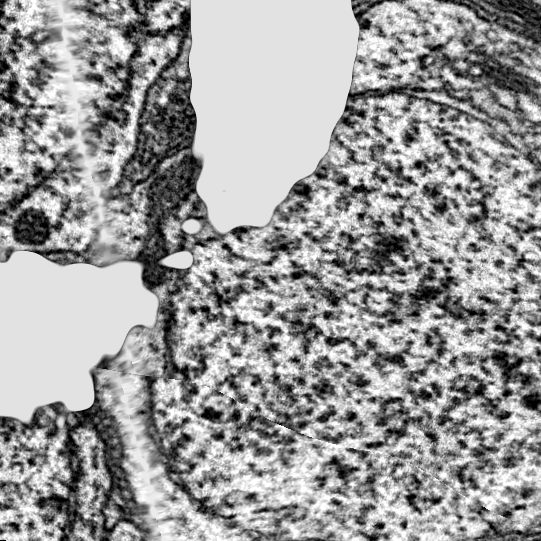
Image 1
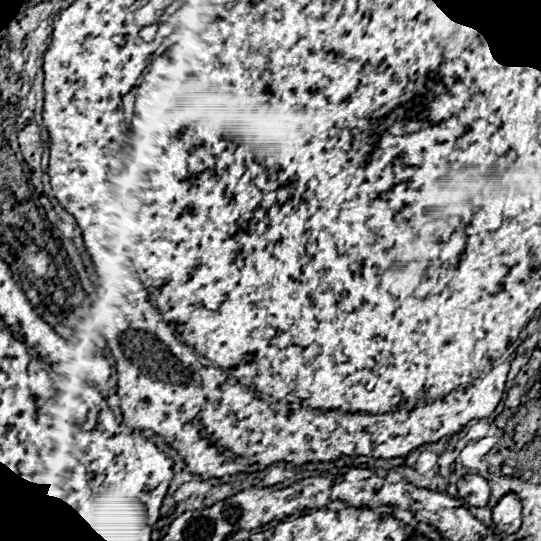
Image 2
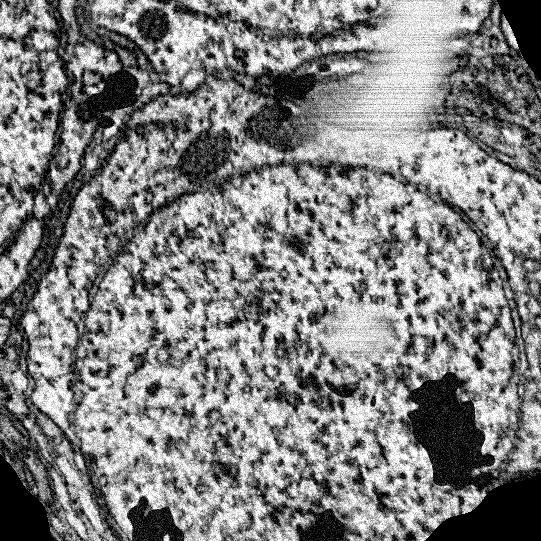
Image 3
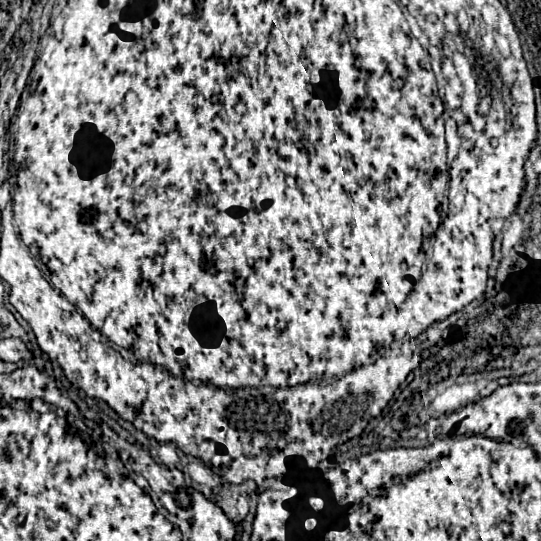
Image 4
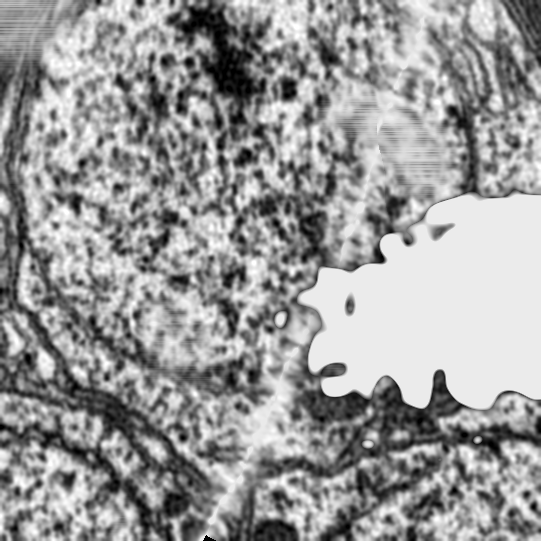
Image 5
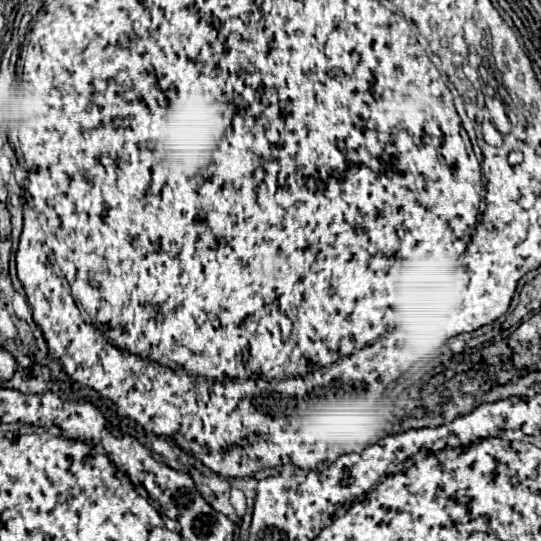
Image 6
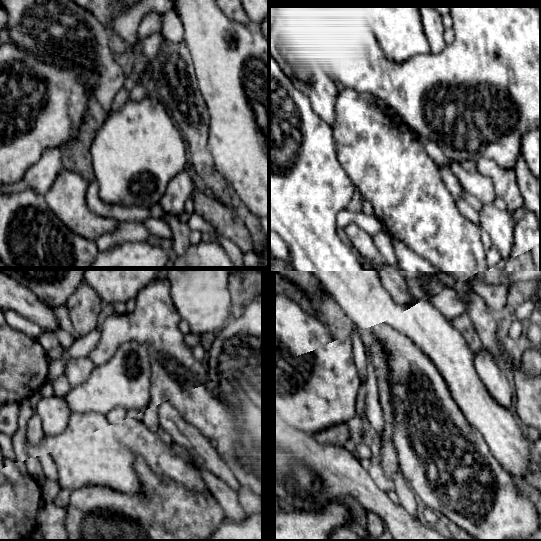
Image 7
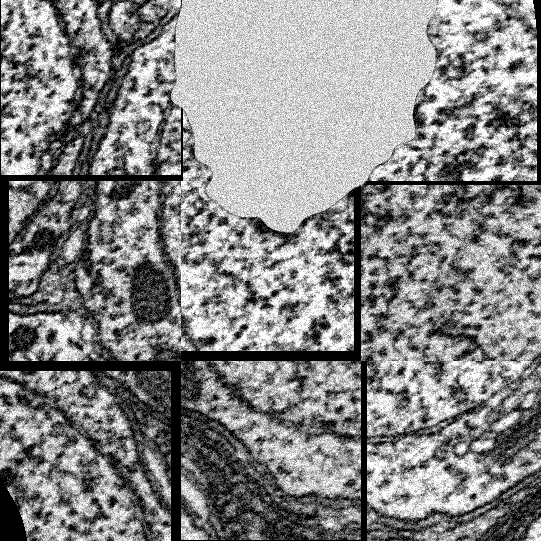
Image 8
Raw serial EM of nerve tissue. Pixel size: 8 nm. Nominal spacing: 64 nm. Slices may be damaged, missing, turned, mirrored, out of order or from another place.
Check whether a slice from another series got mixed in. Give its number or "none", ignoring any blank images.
7

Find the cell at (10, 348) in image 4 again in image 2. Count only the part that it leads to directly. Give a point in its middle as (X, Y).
(473, 489)

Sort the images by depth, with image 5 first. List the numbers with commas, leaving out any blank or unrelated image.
5, 2, 6, 1, 3, 8, 4

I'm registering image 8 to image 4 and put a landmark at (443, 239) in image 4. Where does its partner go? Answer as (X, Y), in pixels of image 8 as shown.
(334, 440)

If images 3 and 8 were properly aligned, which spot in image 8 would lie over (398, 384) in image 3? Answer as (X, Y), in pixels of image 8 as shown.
(436, 290)

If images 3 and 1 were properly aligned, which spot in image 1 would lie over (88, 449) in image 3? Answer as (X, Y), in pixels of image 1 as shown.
(304, 538)

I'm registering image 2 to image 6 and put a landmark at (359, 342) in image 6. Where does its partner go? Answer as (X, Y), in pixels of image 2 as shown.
(151, 285)

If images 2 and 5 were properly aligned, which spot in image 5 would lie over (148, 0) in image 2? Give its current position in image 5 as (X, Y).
(503, 90)

